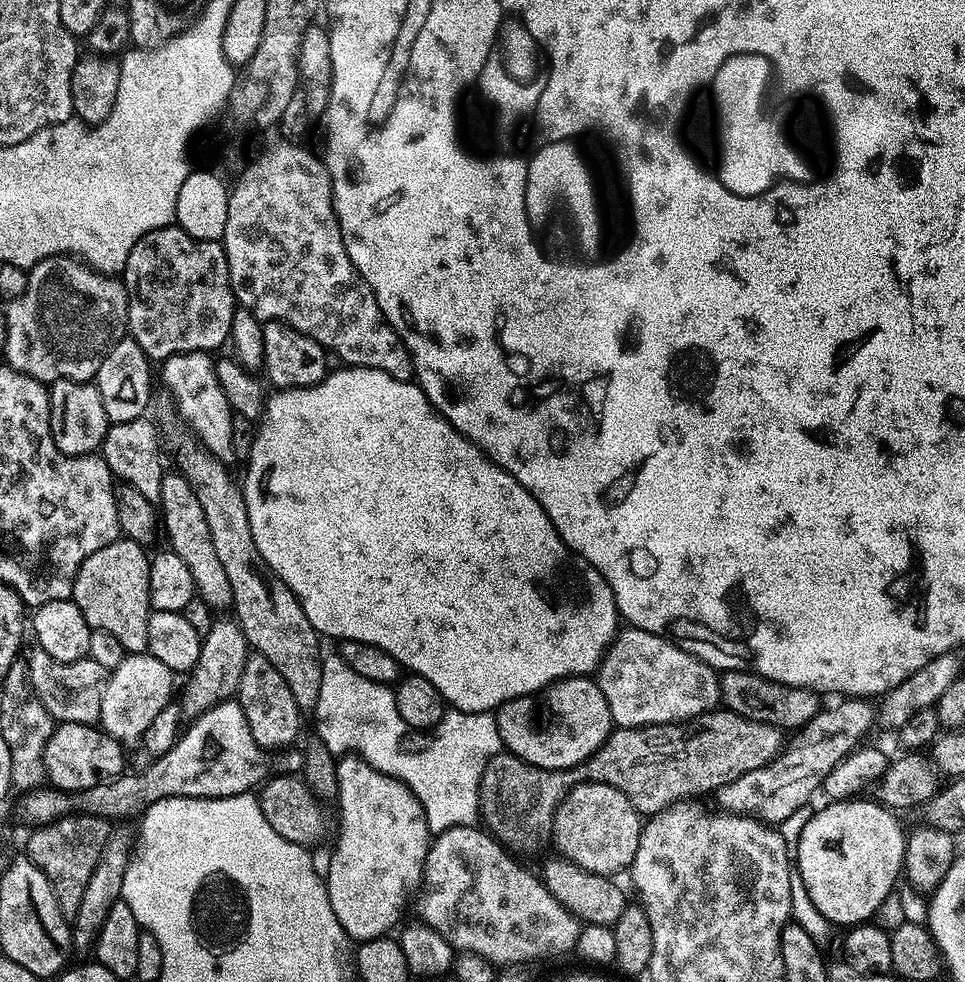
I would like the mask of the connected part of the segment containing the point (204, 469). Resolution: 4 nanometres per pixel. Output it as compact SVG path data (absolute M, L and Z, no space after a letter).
M187 439L176 448L175 467L179 475L188 481L206 514L210 542L214 542L214 551L226 569L230 582L234 619L248 640L249 649L266 657L274 670L286 678L286 686L290 686L290 694L294 694L294 702L301 713L315 713L318 694L322 690L321 637L314 626L310 626L310 618L306 618L290 586L286 586L286 582L282 582L282 578L270 570L262 554L258 554L258 546L254 546L254 538L250 534L243 487L237 479L235 482L228 474L229 469L214 458L199 440Z

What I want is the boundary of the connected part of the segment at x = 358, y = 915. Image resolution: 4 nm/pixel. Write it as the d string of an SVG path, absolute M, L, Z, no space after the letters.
M355 754L345 755L338 765L340 833L336 836L336 853L328 860L326 883L334 918L338 918L345 937L349 941L363 942L389 935L393 931L391 928L401 923L400 915L408 904L408 892L415 893L424 878L430 833L422 802L418 802L401 780L382 774Z

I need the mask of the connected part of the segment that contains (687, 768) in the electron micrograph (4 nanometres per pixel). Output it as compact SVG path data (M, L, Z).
M713 710L704 712L701 716L696 716L693 720L687 721L686 726L683 723L678 724L651 724L650 726L642 726L641 728L616 728L606 738L606 742L602 742L602 746L587 760L578 765L574 765L568 769L542 769L538 766L531 765L530 762L524 761L520 757L512 755L507 750L501 750L489 760L484 767L484 773L480 778L480 809L479 819L482 821L483 827L487 829L491 835L495 836L509 852L520 854L525 852L526 855L532 856L539 850L540 844L548 844L550 840L550 829L552 827L552 819L556 813L556 808L561 801L564 800L566 794L571 788L575 788L578 784L605 784L606 786L614 786L614 790L618 790L622 794L626 794L626 798L630 802L630 806L634 806L637 812L641 814L651 814L653 812L661 812L663 808L668 808L671 804L677 804L679 800L687 800L689 798L704 798L704 795L715 794L722 786L726 786L730 782L734 782L738 778L742 778L742 774L750 774L750 770L758 770L762 766L770 763L775 756L780 755L782 751L781 729L763 724L762 722L754 722L742 718L738 714L727 710Z

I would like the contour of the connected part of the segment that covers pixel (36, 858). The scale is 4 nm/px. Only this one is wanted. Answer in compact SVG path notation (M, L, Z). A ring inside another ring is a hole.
M64 816L61 820L44 824L40 828L32 828L29 833L27 859L31 860L34 866L38 866L42 874L46 874L64 917L75 916L78 902L82 902L82 894L86 894L86 882L90 882L90 874L94 874L98 858L102 858L102 846L106 846L110 835L109 821L93 816Z

